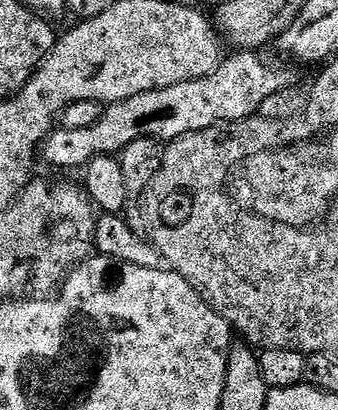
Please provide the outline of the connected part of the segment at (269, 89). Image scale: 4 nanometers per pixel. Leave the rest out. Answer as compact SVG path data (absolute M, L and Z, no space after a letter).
M237 51L234 57L226 60L211 75L194 81L175 83L171 87L143 92L131 99L114 102L95 125L85 129L69 130L64 127L56 128L50 133L43 145L46 159L59 169L83 169L97 157L116 156L131 146L142 141L162 141L168 143L177 141L180 137L215 129L219 125L232 125L234 121L245 121L248 117L260 114L261 109L280 89L289 89L297 81L297 73L293 69L276 69L253 51Z

